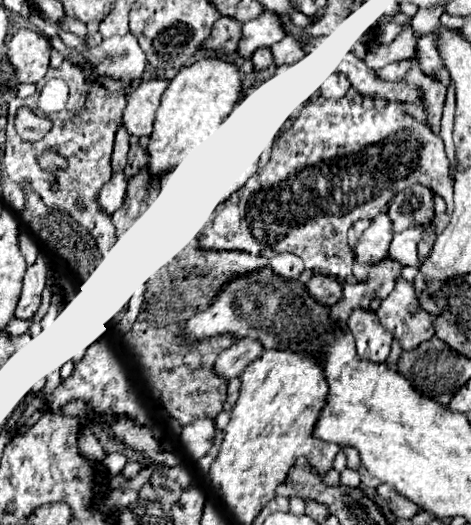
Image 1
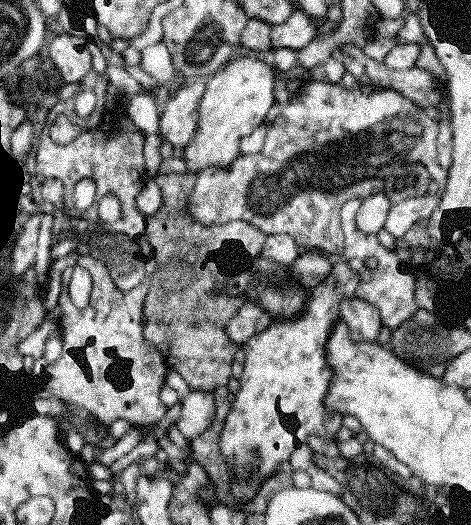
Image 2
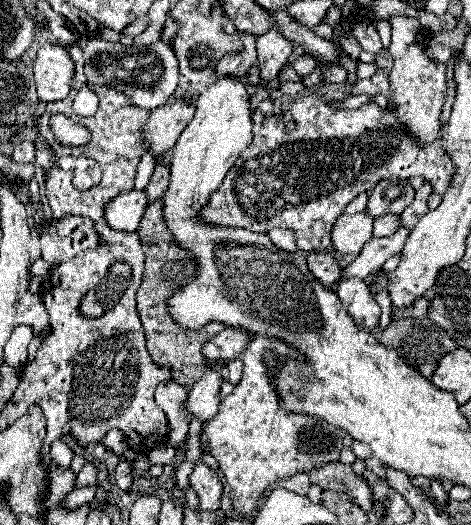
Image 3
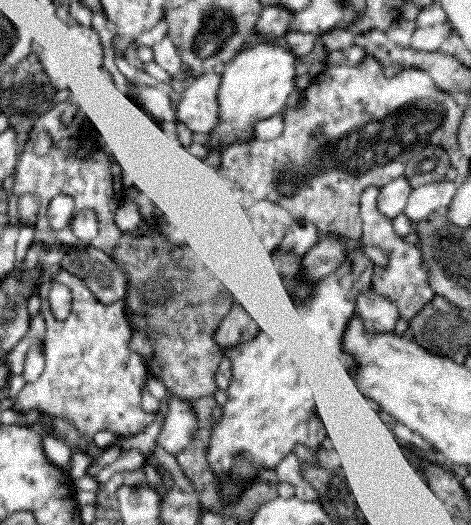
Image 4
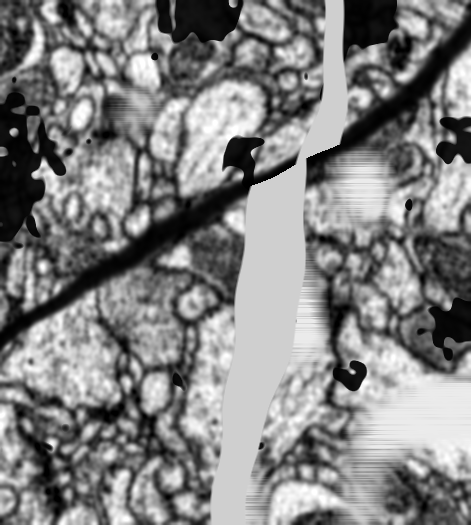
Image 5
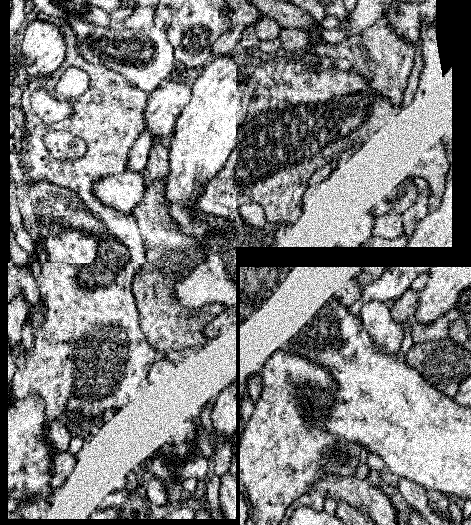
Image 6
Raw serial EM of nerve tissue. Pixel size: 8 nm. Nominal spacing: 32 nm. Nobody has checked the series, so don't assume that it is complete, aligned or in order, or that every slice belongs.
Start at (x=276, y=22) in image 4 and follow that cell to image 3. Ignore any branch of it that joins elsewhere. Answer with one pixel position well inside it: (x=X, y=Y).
(x=234, y=64)

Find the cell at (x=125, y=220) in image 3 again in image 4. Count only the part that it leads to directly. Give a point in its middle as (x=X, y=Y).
(x=128, y=218)

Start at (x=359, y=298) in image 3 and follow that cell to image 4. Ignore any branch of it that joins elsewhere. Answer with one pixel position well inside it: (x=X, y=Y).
(x=380, y=316)

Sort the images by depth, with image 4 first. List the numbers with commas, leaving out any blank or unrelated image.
4, 2, 5, 1, 6, 3

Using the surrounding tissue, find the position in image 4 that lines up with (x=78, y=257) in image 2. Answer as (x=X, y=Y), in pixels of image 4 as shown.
(x=55, y=273)

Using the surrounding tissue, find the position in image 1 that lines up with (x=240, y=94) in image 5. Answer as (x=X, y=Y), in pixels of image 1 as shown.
(x=218, y=71)

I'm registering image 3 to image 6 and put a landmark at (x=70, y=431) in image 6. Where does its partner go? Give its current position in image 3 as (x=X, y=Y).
(x=74, y=448)

